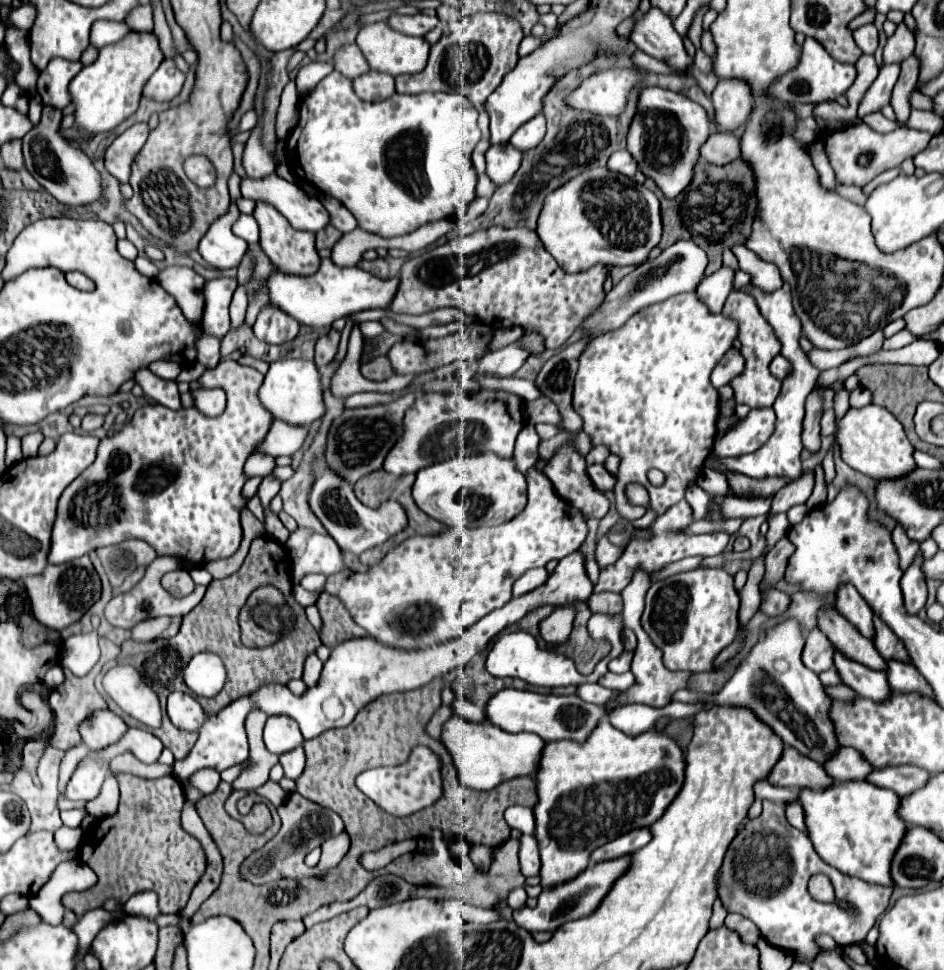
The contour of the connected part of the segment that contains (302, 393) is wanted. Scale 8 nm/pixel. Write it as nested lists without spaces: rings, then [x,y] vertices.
[[[278,360],[270,364],[270,370],[258,388],[260,404],[272,414],[274,420],[282,420],[290,426],[308,426],[324,414],[320,374],[314,362],[308,360]]]

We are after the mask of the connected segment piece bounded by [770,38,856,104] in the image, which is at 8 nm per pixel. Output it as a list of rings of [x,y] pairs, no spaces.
[[[806,38],[800,64],[792,72],[784,74],[782,78],[774,82],[774,86],[770,88],[770,96],[790,104],[806,104],[806,102],[820,104],[820,102],[836,100],[838,96],[842,96],[854,84],[854,80],[856,80],[856,68],[852,64],[842,64],[834,60],[818,40]]]

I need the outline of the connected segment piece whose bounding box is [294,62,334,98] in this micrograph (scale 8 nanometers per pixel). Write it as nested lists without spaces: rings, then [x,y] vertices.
[[[310,62],[306,66],[300,68],[298,76],[296,76],[296,92],[298,92],[298,98],[304,98],[326,74],[330,74],[334,70],[332,64],[326,64],[326,62]]]

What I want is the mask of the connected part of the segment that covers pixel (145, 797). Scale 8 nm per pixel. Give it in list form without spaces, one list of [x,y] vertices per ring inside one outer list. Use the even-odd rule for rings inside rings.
[[[118,774],[120,784],[120,806],[114,816],[108,816],[94,824],[80,848],[80,858],[86,862],[98,876],[98,884],[84,892],[70,892],[62,898],[64,906],[74,910],[78,916],[84,916],[88,910],[100,908],[106,900],[118,900],[126,904],[132,894],[152,890],[158,894],[158,908],[162,914],[178,914],[190,898],[192,888],[200,880],[206,868],[206,854],[198,840],[184,832],[180,826],[180,810],[184,804],[182,784],[174,776],[162,776],[156,780],[144,780],[130,774]]]

